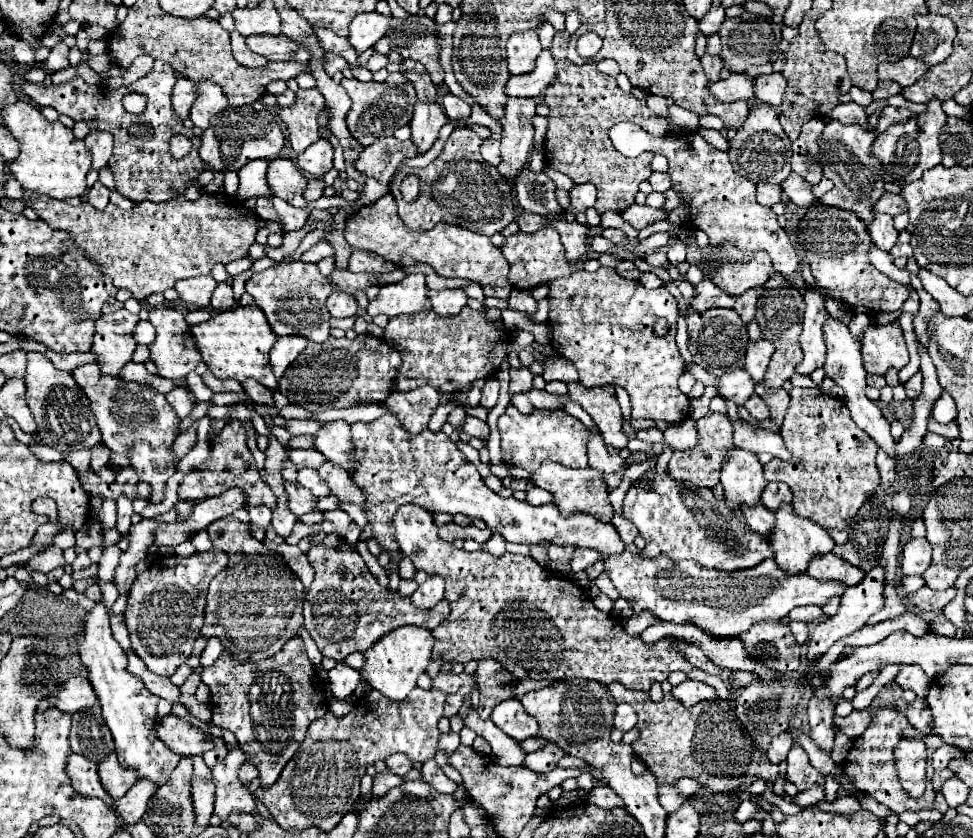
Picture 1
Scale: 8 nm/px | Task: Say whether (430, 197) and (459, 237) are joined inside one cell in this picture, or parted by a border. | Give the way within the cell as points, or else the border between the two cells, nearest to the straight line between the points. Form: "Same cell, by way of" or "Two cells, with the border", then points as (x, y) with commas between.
Two cells, with the border (391, 193), (398, 206), (399, 218), (401, 218), (403, 224), (410, 231), (427, 231), (434, 228), (438, 223), (447, 223), (490, 237)

